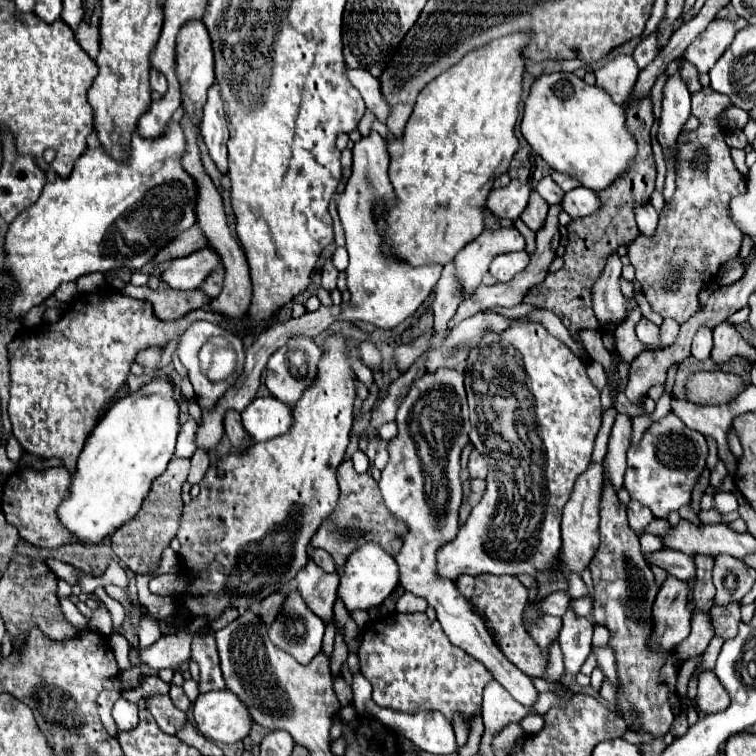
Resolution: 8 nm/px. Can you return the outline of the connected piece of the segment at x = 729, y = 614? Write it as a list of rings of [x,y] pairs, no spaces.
[[[729,603],[729,607],[719,607],[715,605],[709,611],[711,617],[711,625],[715,629],[715,635],[719,635],[723,641],[729,641],[737,635],[737,627],[739,627],[739,603]]]

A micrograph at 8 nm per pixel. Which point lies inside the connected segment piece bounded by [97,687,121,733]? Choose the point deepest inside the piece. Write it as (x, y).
(109, 695)

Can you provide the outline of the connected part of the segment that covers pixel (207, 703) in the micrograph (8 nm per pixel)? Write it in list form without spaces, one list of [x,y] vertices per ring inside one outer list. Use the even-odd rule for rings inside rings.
[[[231,691],[201,693],[193,703],[193,721],[199,733],[217,743],[243,741],[253,725],[247,707]]]

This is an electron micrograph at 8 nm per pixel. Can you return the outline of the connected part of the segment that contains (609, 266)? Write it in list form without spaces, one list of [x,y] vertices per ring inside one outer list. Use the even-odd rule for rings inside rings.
[[[611,253],[607,257],[605,269],[597,277],[593,285],[593,311],[595,317],[603,329],[603,333],[609,333],[615,337],[615,329],[627,319],[627,299],[621,293],[619,285],[621,277],[621,259],[617,253]]]

